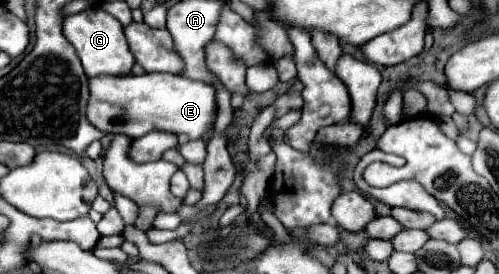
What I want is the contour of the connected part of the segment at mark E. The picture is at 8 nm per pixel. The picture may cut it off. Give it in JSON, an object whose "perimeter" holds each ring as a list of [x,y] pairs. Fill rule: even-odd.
{"perimeter":[[[146,73],[128,77],[94,77],[90,79],[88,121],[106,133],[122,133],[132,139],[150,131],[166,131],[202,139],[214,125],[218,103],[212,85],[184,75]]]}

